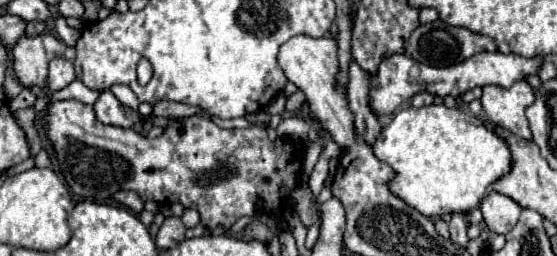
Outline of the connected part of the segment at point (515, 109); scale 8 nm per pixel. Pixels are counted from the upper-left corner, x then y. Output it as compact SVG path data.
M526 81L514 83L510 89L488 85L484 87L480 101L488 121L512 131L522 139L528 141L532 139L532 133L528 129L526 109L536 101L536 95Z

